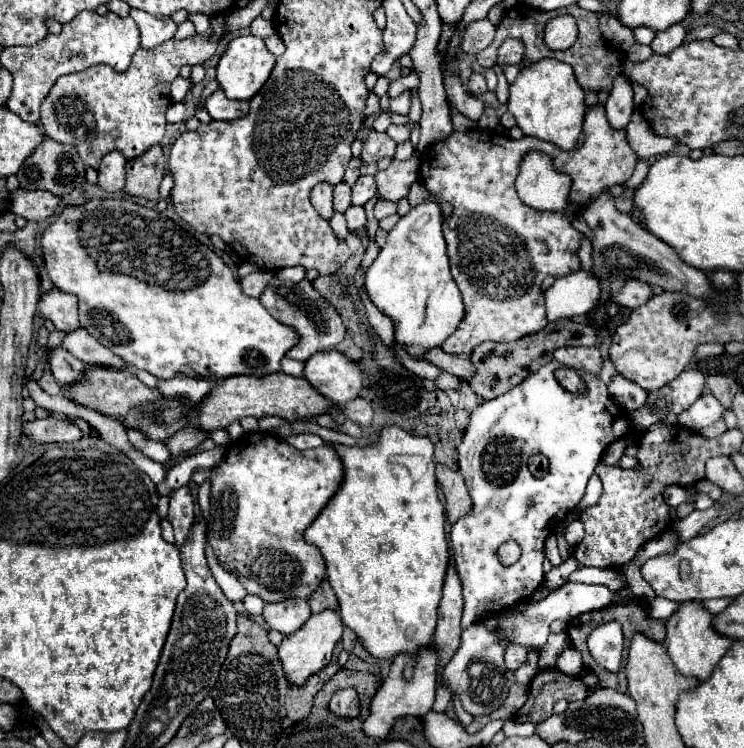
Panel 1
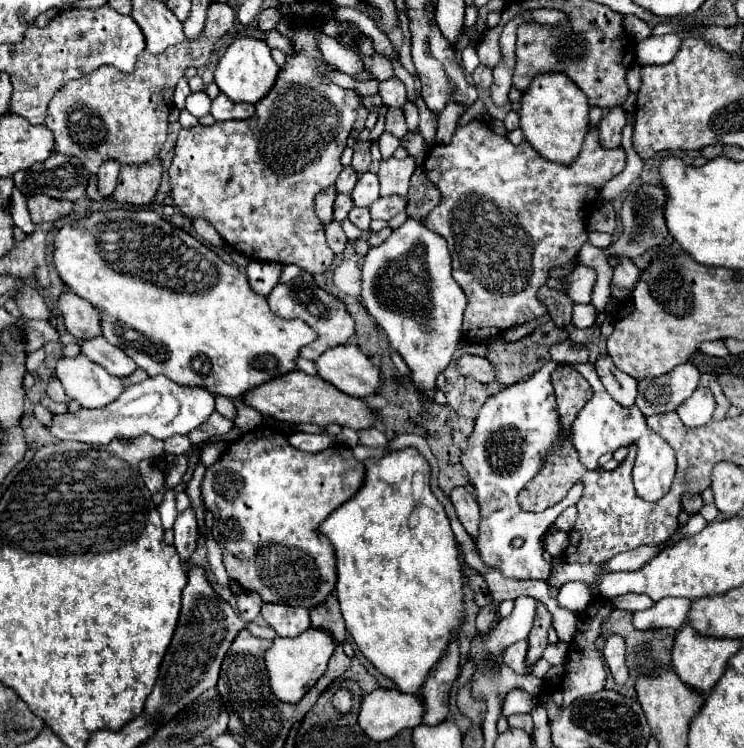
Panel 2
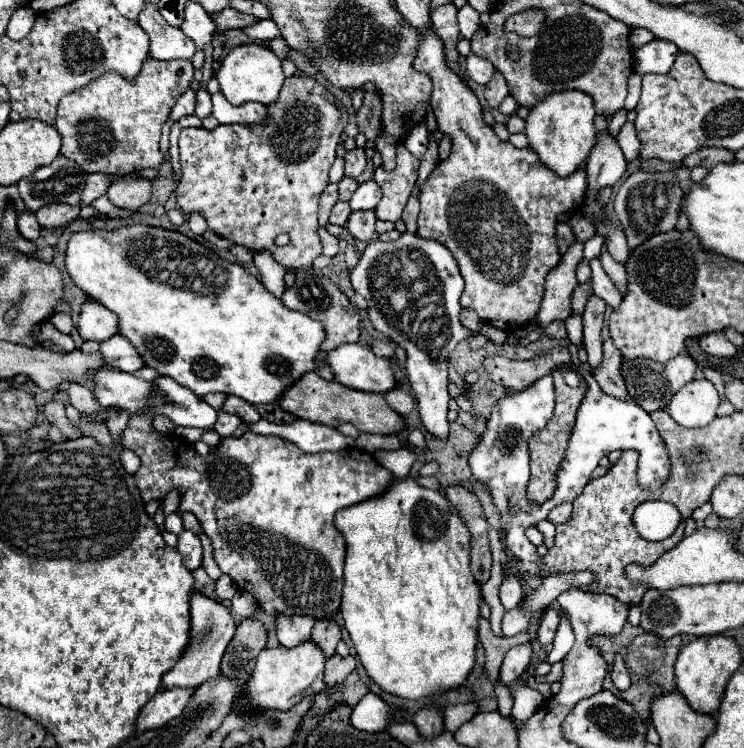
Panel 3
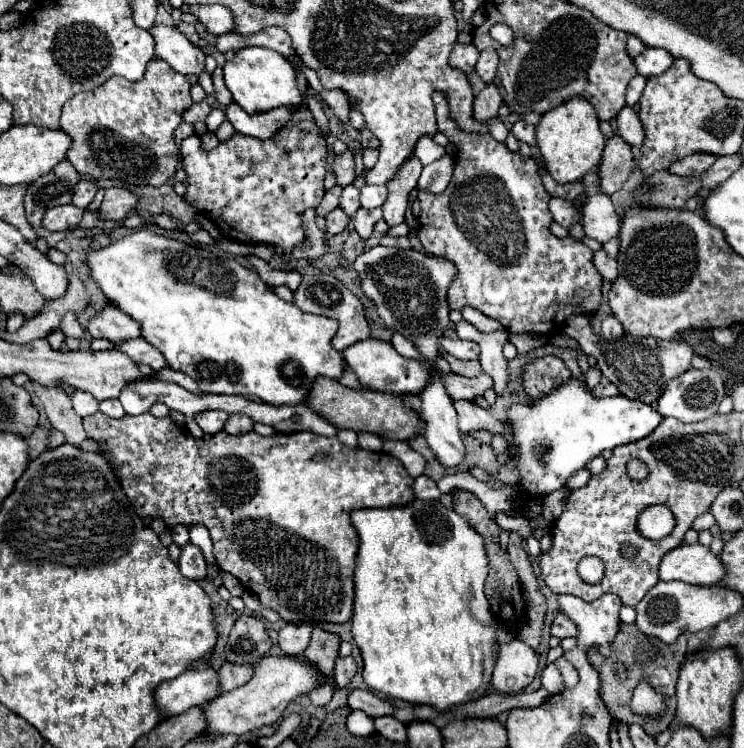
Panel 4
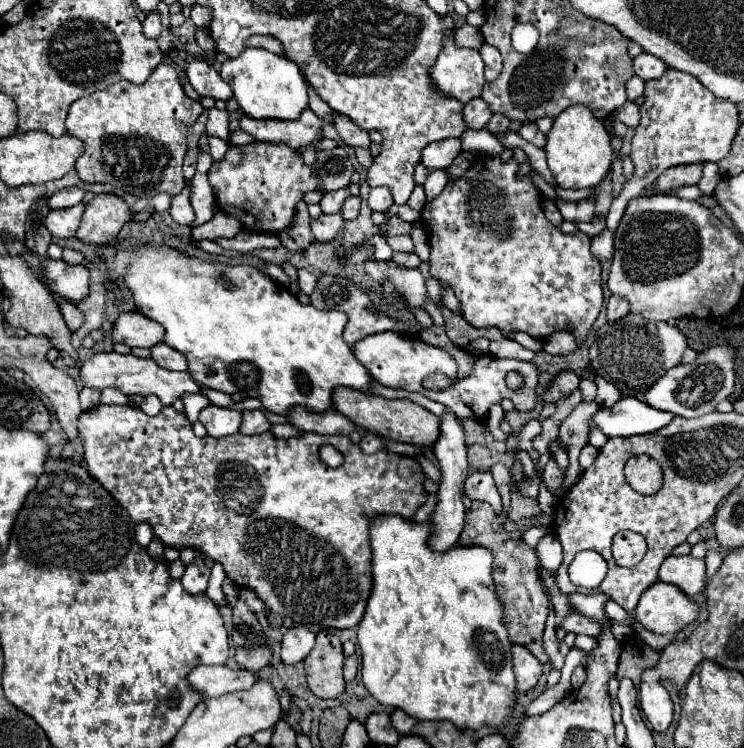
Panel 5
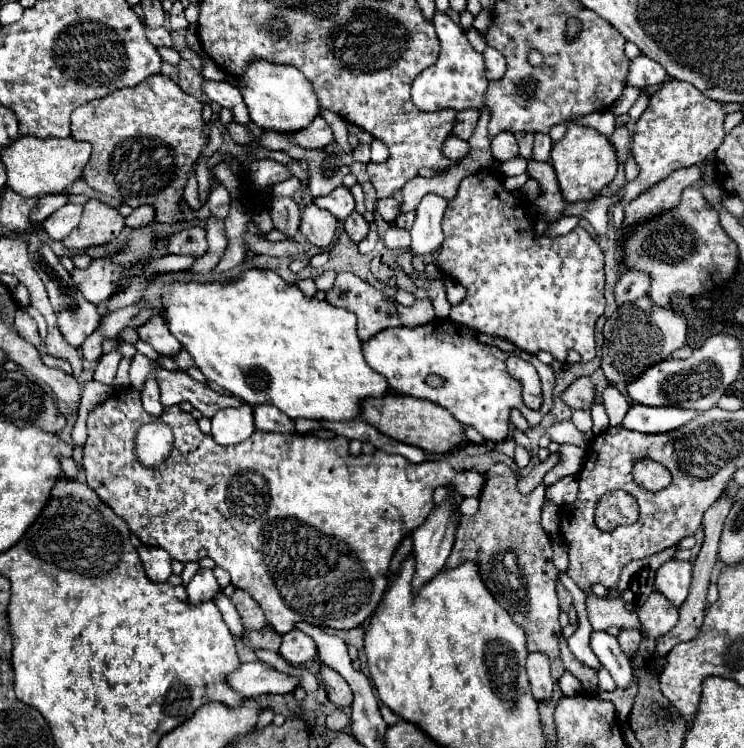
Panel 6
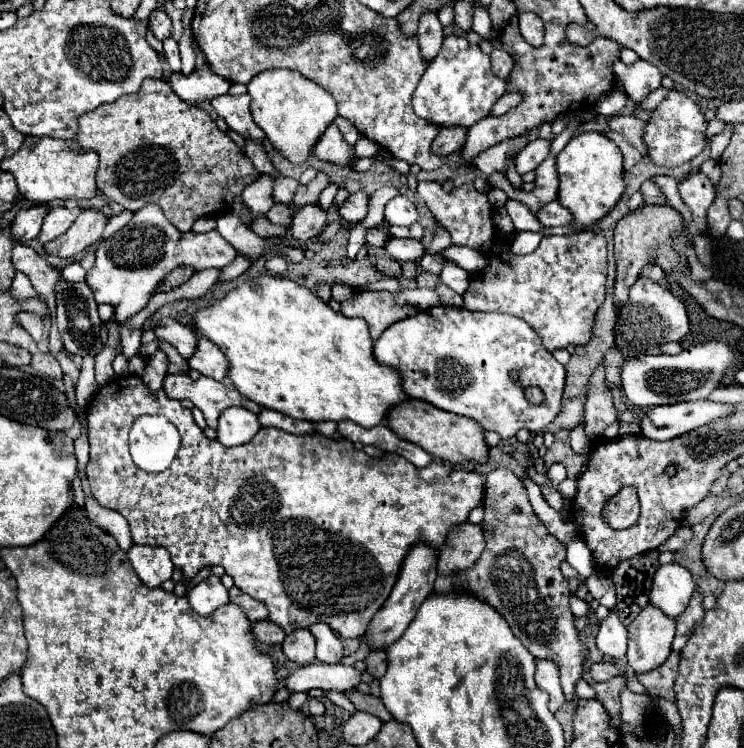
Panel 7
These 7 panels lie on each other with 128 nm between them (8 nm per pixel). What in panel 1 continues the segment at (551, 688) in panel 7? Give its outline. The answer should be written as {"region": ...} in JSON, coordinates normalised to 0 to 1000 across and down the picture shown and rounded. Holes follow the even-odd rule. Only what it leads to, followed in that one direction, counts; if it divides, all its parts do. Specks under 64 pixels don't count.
{"region":[[[683,864],[680,866],[680,874],[677,874],[677,885],[685,896],[694,896],[699,888],[704,888],[710,877],[710,869],[707,866],[699,866],[699,864]]]}

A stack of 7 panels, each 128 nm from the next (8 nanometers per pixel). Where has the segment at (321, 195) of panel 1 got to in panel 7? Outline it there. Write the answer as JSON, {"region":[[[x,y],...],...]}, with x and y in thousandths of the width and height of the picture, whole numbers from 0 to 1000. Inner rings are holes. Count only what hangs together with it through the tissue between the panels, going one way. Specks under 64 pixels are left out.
{"region":[[[492,257],[470,259],[470,262],[465,265],[465,270],[454,275],[457,291],[468,294],[470,299],[478,299],[478,297],[489,294],[489,291],[492,291],[492,281],[495,281],[495,259],[492,259]]]}

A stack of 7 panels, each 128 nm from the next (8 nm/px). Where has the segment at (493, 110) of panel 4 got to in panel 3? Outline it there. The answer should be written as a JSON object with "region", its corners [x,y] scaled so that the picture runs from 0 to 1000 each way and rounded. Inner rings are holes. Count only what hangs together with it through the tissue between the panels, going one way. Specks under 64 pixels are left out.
{"region":[[[664,96],[659,112],[653,115],[653,134],[659,144],[669,144],[680,128],[683,128],[683,112],[672,96]]]}

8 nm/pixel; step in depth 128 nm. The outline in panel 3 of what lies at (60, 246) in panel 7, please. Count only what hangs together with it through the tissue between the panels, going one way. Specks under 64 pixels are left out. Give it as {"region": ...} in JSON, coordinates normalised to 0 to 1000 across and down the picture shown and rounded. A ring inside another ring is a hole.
{"region":[[[172,233],[153,241],[145,254],[145,265],[153,275],[169,278],[177,283],[194,275],[202,267],[202,259],[204,259],[204,241],[183,233]]]}

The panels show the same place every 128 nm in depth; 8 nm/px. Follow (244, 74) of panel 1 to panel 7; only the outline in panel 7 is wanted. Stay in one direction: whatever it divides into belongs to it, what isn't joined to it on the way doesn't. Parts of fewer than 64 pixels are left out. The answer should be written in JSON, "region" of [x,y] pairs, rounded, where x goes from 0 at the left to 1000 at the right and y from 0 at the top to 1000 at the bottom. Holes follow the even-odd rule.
{"region":[[[355,94],[344,99],[333,112],[333,126],[339,128],[336,147],[341,163],[355,174],[358,184],[395,219],[414,214],[419,195],[454,152],[446,128],[395,94]]]}

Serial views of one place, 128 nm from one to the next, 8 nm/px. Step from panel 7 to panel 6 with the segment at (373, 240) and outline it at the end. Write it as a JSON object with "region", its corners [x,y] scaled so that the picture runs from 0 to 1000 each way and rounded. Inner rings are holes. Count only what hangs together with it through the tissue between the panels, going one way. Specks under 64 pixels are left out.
{"region":[[[473,283],[465,294],[462,294],[462,307],[468,310],[468,316],[476,321],[476,324],[484,324],[492,310],[495,310],[495,297],[489,294],[489,289],[484,283]]]}

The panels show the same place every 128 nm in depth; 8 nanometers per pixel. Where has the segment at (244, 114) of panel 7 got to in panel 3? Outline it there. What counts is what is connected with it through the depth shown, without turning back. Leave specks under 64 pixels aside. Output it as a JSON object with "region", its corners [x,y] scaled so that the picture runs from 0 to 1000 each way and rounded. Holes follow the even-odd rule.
{"region":[[[196,3],[185,32],[202,48],[202,75],[212,80],[237,80],[237,78],[258,78],[263,70],[261,56],[237,35],[228,35],[210,5]]]}

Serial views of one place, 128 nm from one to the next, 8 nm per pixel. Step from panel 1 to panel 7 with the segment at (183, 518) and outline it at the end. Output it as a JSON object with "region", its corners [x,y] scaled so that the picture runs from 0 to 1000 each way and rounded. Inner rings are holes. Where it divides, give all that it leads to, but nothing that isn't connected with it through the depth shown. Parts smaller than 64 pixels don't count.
{"region":[[[282,767],[277,775],[266,778],[261,786],[253,789],[253,802],[255,802],[255,810],[261,813],[261,818],[280,824],[290,813],[306,807],[306,789],[301,786],[301,781],[296,778],[293,770]]]}

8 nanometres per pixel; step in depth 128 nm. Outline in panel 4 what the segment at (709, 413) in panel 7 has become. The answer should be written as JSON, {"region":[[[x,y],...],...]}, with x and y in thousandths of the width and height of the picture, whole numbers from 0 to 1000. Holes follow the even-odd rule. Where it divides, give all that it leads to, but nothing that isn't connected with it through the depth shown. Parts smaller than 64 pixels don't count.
{"region":[[[766,503],[763,511],[747,516],[739,527],[715,540],[691,540],[683,548],[680,564],[680,583],[685,583],[680,607],[683,620],[699,634],[694,650],[704,660],[702,668],[726,668],[755,655],[763,639],[788,626],[793,615],[812,602],[863,588],[887,567],[887,561],[890,556],[860,535],[847,535],[841,529],[798,529],[793,516],[774,503]]]}

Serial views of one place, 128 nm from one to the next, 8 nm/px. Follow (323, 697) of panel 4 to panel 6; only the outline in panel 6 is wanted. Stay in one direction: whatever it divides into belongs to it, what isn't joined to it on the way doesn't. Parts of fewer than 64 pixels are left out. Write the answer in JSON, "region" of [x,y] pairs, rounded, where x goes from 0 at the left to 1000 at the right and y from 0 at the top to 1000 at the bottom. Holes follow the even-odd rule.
{"region":[[[430,888],[427,904],[430,904],[430,909],[433,909],[430,914],[446,941],[452,941],[454,947],[473,941],[473,922],[468,920],[468,912],[454,898],[449,898],[444,890]]]}

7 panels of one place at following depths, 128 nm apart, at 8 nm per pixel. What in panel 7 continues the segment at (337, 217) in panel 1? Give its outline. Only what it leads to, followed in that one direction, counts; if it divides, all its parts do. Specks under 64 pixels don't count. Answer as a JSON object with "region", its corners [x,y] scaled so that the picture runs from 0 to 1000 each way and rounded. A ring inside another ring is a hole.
{"region":[[[368,270],[358,289],[366,299],[376,299],[376,302],[384,302],[384,305],[390,305],[390,299],[392,299],[392,281],[390,281],[387,273]]]}

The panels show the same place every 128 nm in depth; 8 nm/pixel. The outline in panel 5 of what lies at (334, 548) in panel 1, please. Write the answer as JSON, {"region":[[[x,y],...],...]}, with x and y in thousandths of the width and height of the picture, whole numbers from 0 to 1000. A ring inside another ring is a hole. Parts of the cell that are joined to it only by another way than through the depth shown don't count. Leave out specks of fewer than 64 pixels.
{"region":[[[505,690],[497,701],[497,733],[500,733],[500,789],[497,799],[492,805],[492,818],[481,834],[481,861],[487,869],[487,912],[492,922],[516,944],[530,944],[540,947],[546,955],[562,960],[562,963],[605,963],[616,973],[667,973],[677,968],[688,957],[688,944],[691,944],[691,898],[688,898],[688,877],[685,877],[685,864],[688,858],[680,850],[680,840],[675,834],[675,813],[672,805],[667,802],[664,786],[661,786],[661,738],[651,730],[629,727],[621,730],[613,725],[608,733],[599,738],[589,738],[578,733],[578,717],[581,717],[581,698],[548,698],[538,690]]]}

